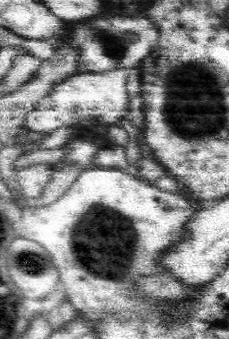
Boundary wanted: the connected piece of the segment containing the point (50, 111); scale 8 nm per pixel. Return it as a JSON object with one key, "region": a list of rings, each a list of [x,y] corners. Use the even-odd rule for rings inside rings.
{"region":[[[113,68],[102,73],[85,73],[80,70],[64,79],[61,84],[57,84],[43,99],[38,100],[37,106],[26,116],[26,128],[50,133],[61,126],[69,126],[69,124],[91,118],[100,118],[99,124],[104,126],[117,124],[127,113],[128,102],[123,100],[127,95],[127,78],[129,78],[128,68]]]}

